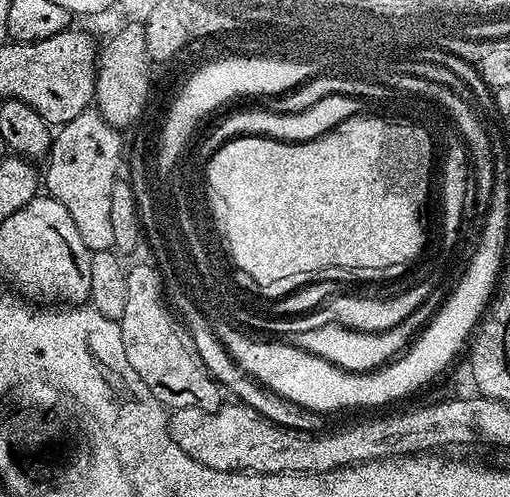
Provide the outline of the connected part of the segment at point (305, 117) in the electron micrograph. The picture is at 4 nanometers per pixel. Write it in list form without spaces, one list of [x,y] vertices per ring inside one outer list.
[[[334,93],[330,97],[320,99],[307,110],[299,113],[271,113],[268,108],[261,107],[255,113],[234,113],[226,117],[202,142],[198,149],[203,155],[209,155],[217,151],[221,145],[233,141],[235,137],[270,137],[274,141],[315,141],[328,131],[335,129],[340,123],[344,123],[349,117],[357,117],[354,111],[354,101],[346,101],[346,95]]]

